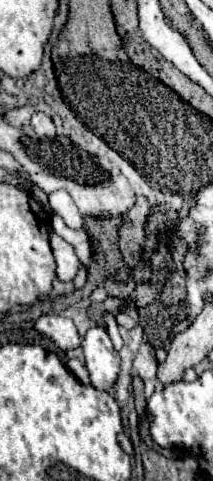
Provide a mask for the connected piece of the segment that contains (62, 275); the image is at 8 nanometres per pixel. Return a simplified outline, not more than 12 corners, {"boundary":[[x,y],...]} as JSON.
{"boundary":[[50,235],[52,253],[56,257],[56,275],[70,281],[70,273],[82,269],[74,247]]}

